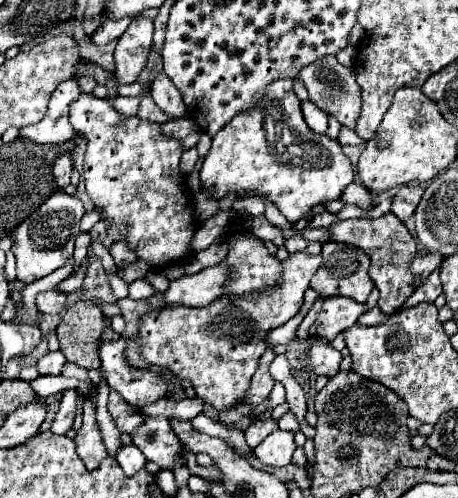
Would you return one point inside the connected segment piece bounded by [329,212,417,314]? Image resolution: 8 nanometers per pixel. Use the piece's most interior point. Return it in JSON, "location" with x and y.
{"location":[391,247]}

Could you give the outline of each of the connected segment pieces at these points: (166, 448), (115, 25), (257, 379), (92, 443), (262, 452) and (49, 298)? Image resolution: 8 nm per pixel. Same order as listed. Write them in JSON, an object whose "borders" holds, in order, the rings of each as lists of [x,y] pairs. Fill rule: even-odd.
{"borders":[[[[147,416],[145,422],[131,432],[131,442],[145,454],[147,460],[159,464],[163,470],[171,470],[171,464],[181,452],[181,442],[173,434],[165,416]]],[[[121,18],[121,20],[107,20],[99,26],[99,30],[91,36],[93,44],[97,46],[103,46],[103,44],[109,44],[111,40],[117,40],[121,38],[121,34],[127,30],[131,18]]],[[[271,348],[261,356],[259,368],[257,368],[257,372],[255,372],[255,376],[251,380],[251,388],[249,388],[249,394],[245,396],[243,404],[255,408],[255,406],[259,406],[269,396],[269,392],[273,388],[273,378],[269,374],[269,366],[271,366],[273,358],[275,358],[275,352]]],[[[85,398],[83,404],[83,426],[77,430],[75,444],[77,444],[77,454],[87,466],[87,470],[95,470],[99,462],[107,456],[103,436],[95,420],[95,404],[89,398]]],[[[277,430],[277,432],[269,434],[253,452],[261,464],[273,466],[273,468],[283,468],[291,462],[295,448],[297,448],[297,444],[293,440],[293,432]]],[[[57,290],[39,292],[37,294],[37,308],[41,314],[59,314],[65,308],[65,300],[67,300],[67,296]]]]}

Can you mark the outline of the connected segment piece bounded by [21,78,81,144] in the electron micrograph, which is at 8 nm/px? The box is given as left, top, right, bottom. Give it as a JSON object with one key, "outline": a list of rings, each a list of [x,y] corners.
{"outline":[[[77,78],[61,82],[49,100],[47,114],[41,122],[21,128],[21,138],[37,144],[59,144],[73,138],[75,130],[69,122],[69,102],[81,94]]]}

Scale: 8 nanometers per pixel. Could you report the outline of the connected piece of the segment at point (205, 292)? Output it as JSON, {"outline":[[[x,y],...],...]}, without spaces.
{"outline":[[[225,262],[205,268],[197,274],[173,280],[165,292],[167,304],[183,304],[191,308],[201,308],[225,292],[225,282],[231,278],[229,266]]]}

